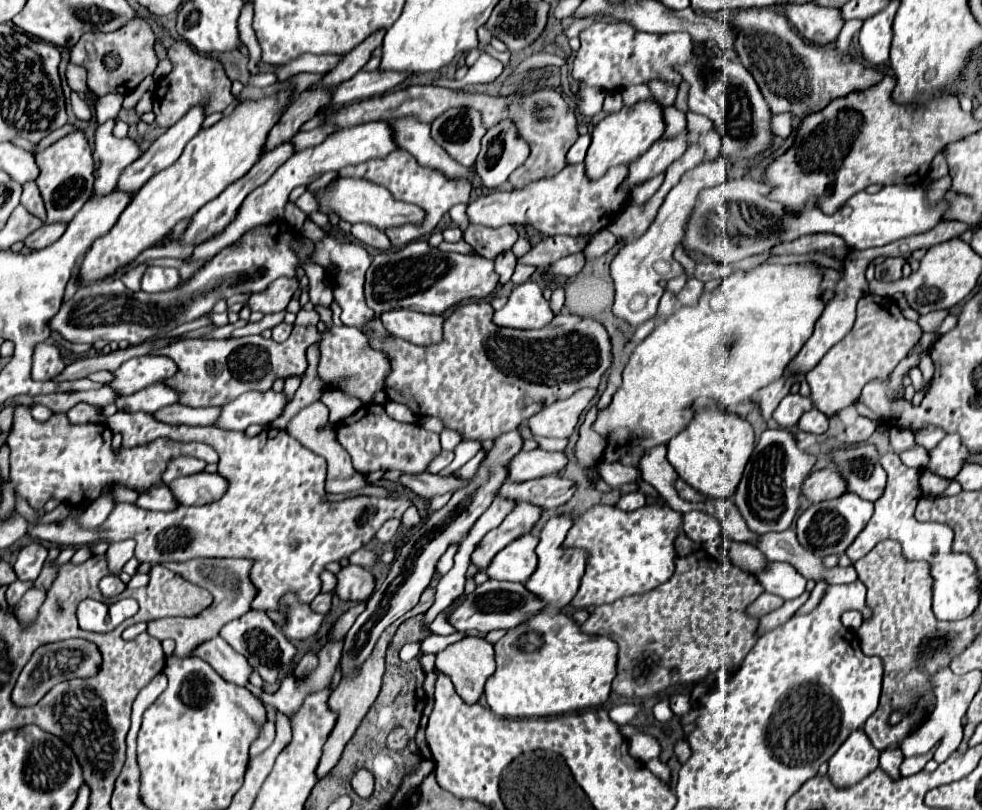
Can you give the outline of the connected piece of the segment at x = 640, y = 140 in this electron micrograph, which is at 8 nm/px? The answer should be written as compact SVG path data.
M638 102L634 106L626 106L616 114L608 114L592 132L592 144L588 148L584 168L586 178L598 180L606 174L608 168L620 164L632 164L638 160L656 140L660 140L664 132L662 122L662 106L658 102Z

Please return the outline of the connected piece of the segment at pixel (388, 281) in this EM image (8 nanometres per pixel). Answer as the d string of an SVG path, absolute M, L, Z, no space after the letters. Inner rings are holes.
M414 240L402 250L388 250L372 258L370 270L366 272L366 304L384 314L396 308L410 308L426 314L444 314L448 308L464 300L484 300L498 288L498 274L494 262L480 254L458 254L442 252L432 248L426 240Z

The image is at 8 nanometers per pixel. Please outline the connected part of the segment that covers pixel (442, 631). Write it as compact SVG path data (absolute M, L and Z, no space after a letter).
M446 610L436 616L436 620L432 622L430 630L432 630L432 634L438 634L438 636L448 636L448 634L456 632L454 626L450 626L450 622L446 622Z

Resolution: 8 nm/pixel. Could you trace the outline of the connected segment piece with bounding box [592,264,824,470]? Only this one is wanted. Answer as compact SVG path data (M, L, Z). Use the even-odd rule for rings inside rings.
M760 264L748 272L736 272L730 278L724 278L722 284L716 290L706 292L698 304L682 306L658 324L654 332L634 348L622 374L622 386L614 392L612 402L598 412L598 418L592 424L594 432L606 440L602 460L620 460L624 466L638 470L638 462L648 450L666 444L684 430L694 416L688 406L696 398L712 396L722 408L730 408L778 380L784 374L786 364L812 336L816 320L822 316L824 304L820 300L820 282L822 274L812 264Z

